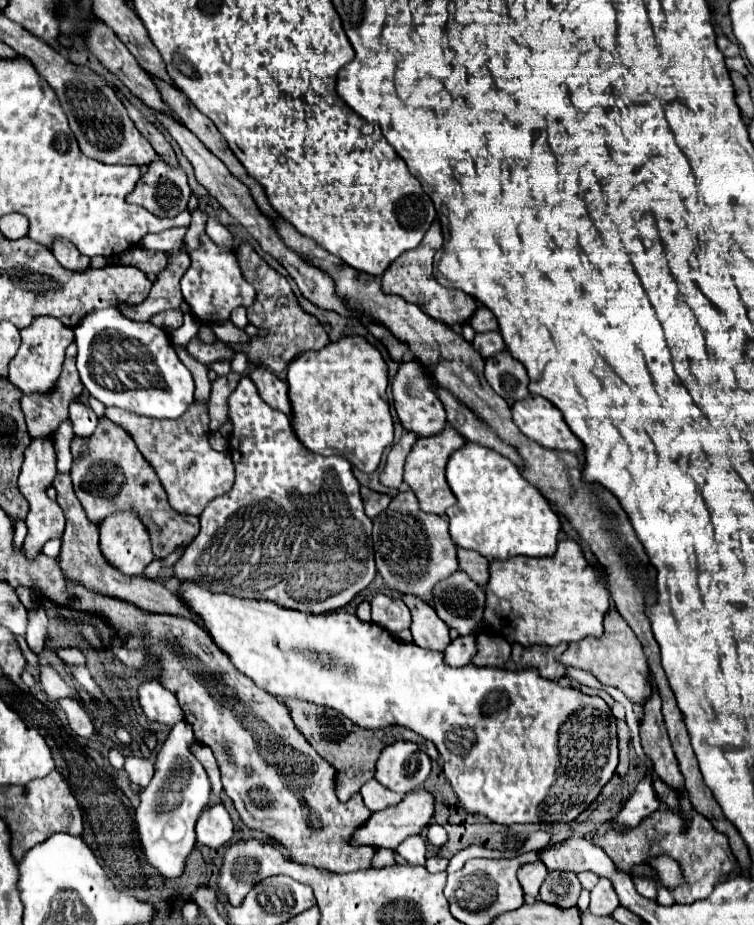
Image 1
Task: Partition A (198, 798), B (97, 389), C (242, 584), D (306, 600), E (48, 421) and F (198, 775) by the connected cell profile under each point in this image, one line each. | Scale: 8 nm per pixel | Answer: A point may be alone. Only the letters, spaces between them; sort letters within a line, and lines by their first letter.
A F
B
C D
E

